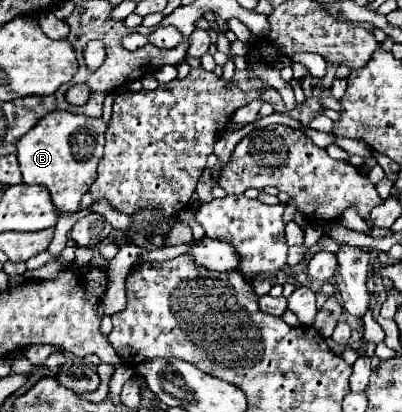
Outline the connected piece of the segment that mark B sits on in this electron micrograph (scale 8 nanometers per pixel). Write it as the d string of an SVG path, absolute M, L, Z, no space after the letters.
M60 109L48 113L18 141L18 161L24 183L46 185L60 213L76 213L82 195L96 179L96 167L104 155L104 133L106 123L102 117L74 115Z

